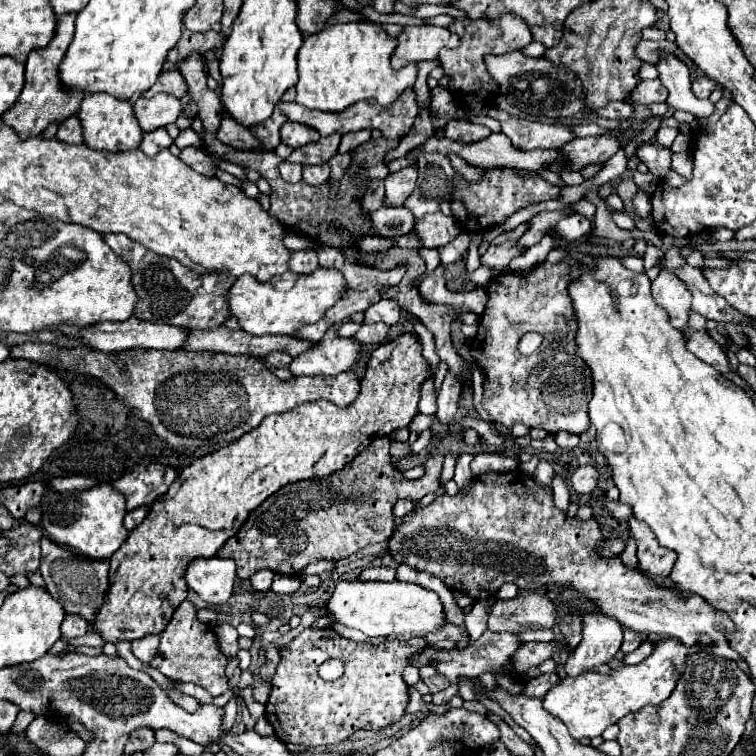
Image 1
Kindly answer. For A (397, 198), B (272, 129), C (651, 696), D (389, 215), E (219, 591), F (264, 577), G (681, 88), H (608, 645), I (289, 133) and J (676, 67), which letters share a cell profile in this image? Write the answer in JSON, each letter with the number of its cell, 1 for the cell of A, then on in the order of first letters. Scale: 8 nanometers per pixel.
{"A":1,"B":2,"C":3,"D":4,"E":5,"F":6,"G":7,"H":8,"I":9,"J":7}

